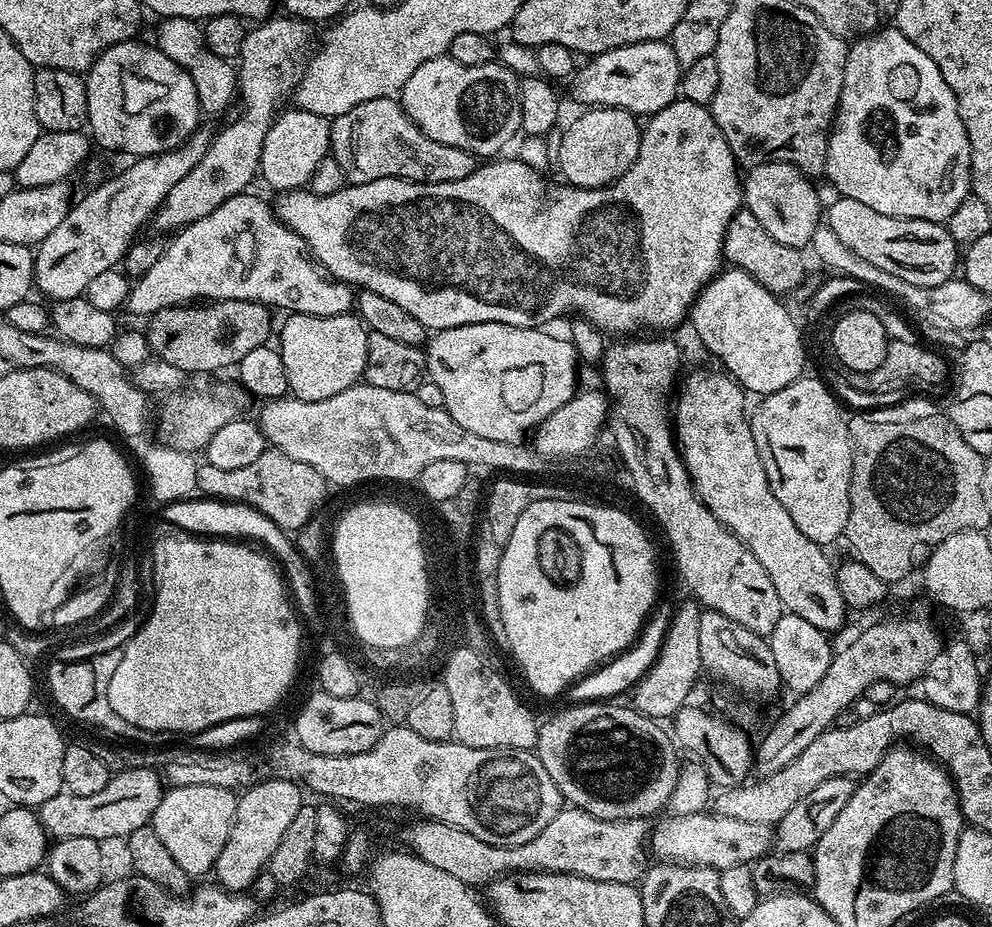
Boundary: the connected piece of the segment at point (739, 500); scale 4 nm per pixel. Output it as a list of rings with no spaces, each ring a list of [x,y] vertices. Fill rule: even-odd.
[[[720,370],[692,372],[678,396],[679,392],[674,400],[674,439],[700,501],[762,562],[778,590],[783,611],[798,614],[826,634],[838,631],[844,624],[846,605],[838,591],[833,561],[828,561],[821,545],[810,542],[794,526],[786,506],[774,498],[754,442],[749,409],[744,409],[744,389]]]

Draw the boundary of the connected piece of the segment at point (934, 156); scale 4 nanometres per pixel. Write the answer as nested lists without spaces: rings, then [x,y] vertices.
[[[885,26],[866,36],[851,41],[848,57],[846,58],[846,70],[842,74],[842,94],[836,107],[836,118],[832,126],[832,132],[828,136],[828,153],[826,154],[826,166],[824,167],[826,180],[829,180],[837,189],[839,195],[846,198],[854,198],[854,202],[862,202],[870,206],[870,210],[878,210],[878,214],[897,216],[903,220],[935,220],[947,222],[950,214],[958,210],[962,198],[970,195],[972,186],[972,163],[970,162],[970,138],[966,134],[966,126],[962,126],[962,114],[958,114],[958,102],[954,98],[954,90],[946,86],[946,78],[942,78],[942,70],[934,66],[934,58],[922,54],[906,34],[902,34],[895,26]]]

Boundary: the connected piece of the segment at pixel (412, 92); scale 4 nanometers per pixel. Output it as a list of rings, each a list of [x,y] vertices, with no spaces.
[[[445,54],[422,62],[398,99],[409,118],[434,142],[458,146],[477,158],[492,158],[503,153],[500,151],[521,131],[520,81],[502,63],[462,66]]]

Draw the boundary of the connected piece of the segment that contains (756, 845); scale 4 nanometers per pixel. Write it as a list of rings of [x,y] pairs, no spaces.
[[[705,810],[695,812],[689,816],[673,815],[672,820],[665,824],[660,824],[651,829],[650,832],[650,852],[657,861],[669,864],[691,864],[693,868],[714,868],[722,869],[730,866],[749,866],[769,855],[774,848],[774,828],[773,825],[762,822],[746,822],[742,818],[726,818],[718,816],[711,811]]]

